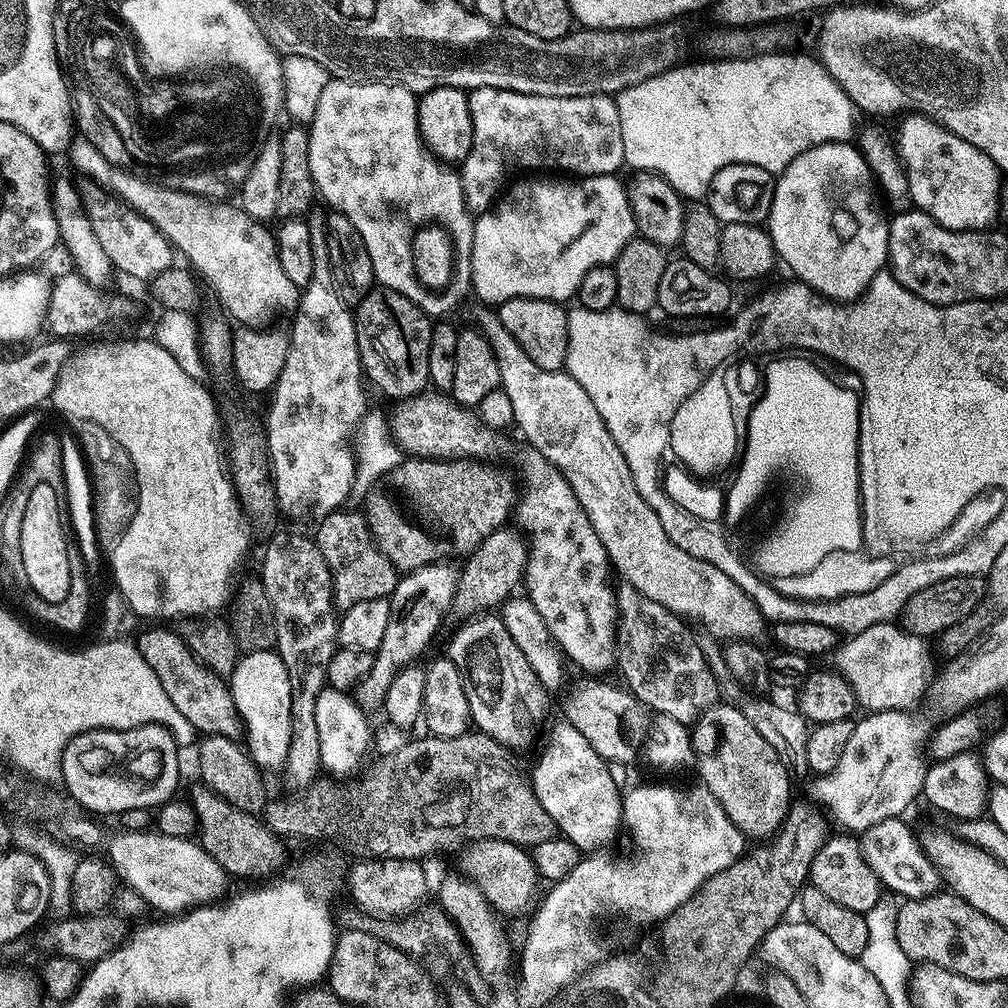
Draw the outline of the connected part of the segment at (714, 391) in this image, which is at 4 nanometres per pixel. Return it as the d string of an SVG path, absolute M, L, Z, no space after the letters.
M714 368L698 390L682 402L669 424L669 447L676 460L682 456L731 456L737 459L737 436L724 376L725 370Z

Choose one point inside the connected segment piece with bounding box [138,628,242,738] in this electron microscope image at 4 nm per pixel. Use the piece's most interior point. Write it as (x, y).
(203, 697)

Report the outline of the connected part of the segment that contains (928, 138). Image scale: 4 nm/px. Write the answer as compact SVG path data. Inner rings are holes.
M908 114L900 124L898 152L908 173L908 189L912 195L912 204L930 218L934 218L943 228L955 232L979 232L988 230L1000 213L1002 173L989 156L982 154L978 146L970 146L958 134L946 130L929 116Z

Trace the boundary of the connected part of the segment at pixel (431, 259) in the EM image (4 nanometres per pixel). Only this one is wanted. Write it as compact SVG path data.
M329 79L308 128L310 174L319 199L324 199L331 211L350 218L354 230L362 234L362 242L366 242L374 266L376 284L406 294L406 298L429 316L440 318L443 312L455 306L464 291L469 291L474 216L464 201L459 175L441 167L424 147L420 139L417 103L417 93L401 84L360 84L356 80Z

